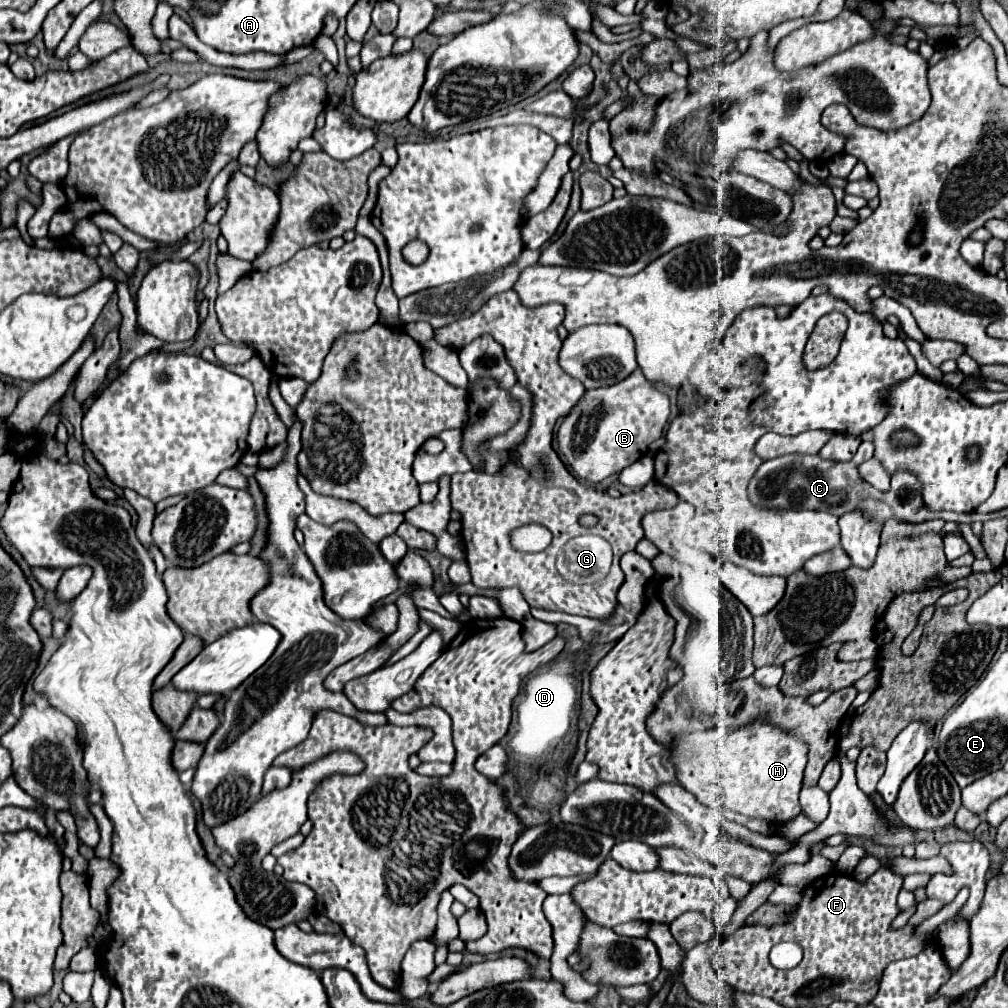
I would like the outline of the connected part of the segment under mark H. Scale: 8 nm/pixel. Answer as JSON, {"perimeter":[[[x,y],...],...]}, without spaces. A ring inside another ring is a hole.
{"perimeter":[[[754,723],[754,725],[746,725],[746,727],[742,727],[742,729],[736,729],[736,731],[730,731],[730,733],[718,733],[716,729],[710,729],[710,731],[698,731],[698,733],[692,733],[692,735],[688,735],[688,739],[690,739],[690,743],[688,743],[688,751],[686,751],[686,755],[682,755],[682,749],[672,749],[672,761],[676,763],[676,767],[678,767],[678,781],[680,781],[680,785],[684,785],[684,789],[686,791],[690,791],[690,793],[694,793],[696,795],[696,799],[700,801],[700,803],[704,803],[706,807],[712,809],[715,812],[720,812],[723,814],[723,816],[728,819],[728,813],[735,813],[734,811],[738,811],[738,813],[742,813],[742,815],[746,815],[746,817],[754,817],[754,819],[760,819],[760,821],[766,821],[768,825],[772,824],[769,823],[774,823],[776,821],[776,825],[784,825],[786,821],[792,821],[798,813],[800,813],[800,801],[798,801],[798,793],[800,793],[800,789],[802,789],[802,773],[804,773],[804,767],[806,767],[806,753],[808,753],[808,747],[806,747],[806,743],[802,743],[802,741],[796,741],[792,735],[788,735],[788,733],[782,733],[780,729],[776,729],[776,727],[770,727],[770,725],[762,725],[762,723]]]}

